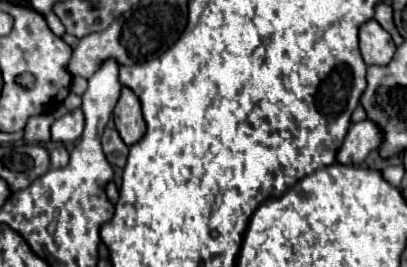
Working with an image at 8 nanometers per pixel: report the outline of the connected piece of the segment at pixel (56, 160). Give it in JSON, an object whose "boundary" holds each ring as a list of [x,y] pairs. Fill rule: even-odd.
{"boundary":[[[58,146],[58,148],[54,148],[54,150],[50,152],[52,168],[62,168],[62,166],[66,166],[66,164],[68,164],[68,158],[70,158],[70,154],[68,154],[68,150],[66,150],[64,146]]]}

